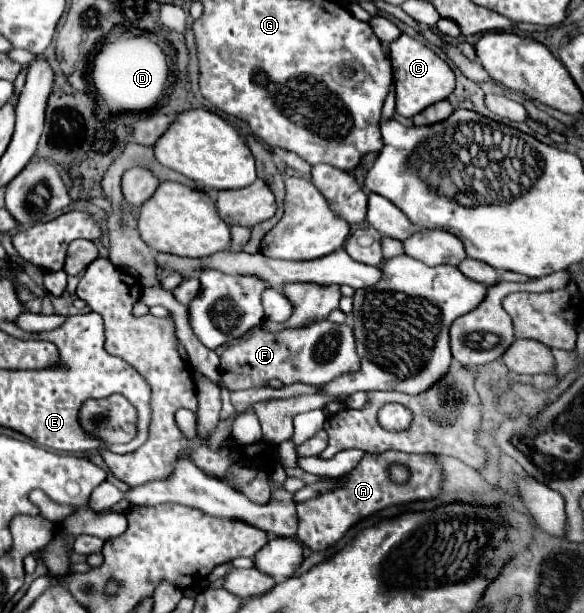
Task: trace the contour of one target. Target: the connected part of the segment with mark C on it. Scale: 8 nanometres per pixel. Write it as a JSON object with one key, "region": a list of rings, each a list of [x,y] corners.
{"region":[[[402,34],[400,38],[388,44],[388,50],[390,50],[390,60],[392,60],[392,70],[394,70],[398,114],[412,118],[414,114],[422,112],[426,106],[450,96],[450,92],[454,90],[454,72],[440,56],[436,56],[422,42],[410,38],[408,34]]]}

